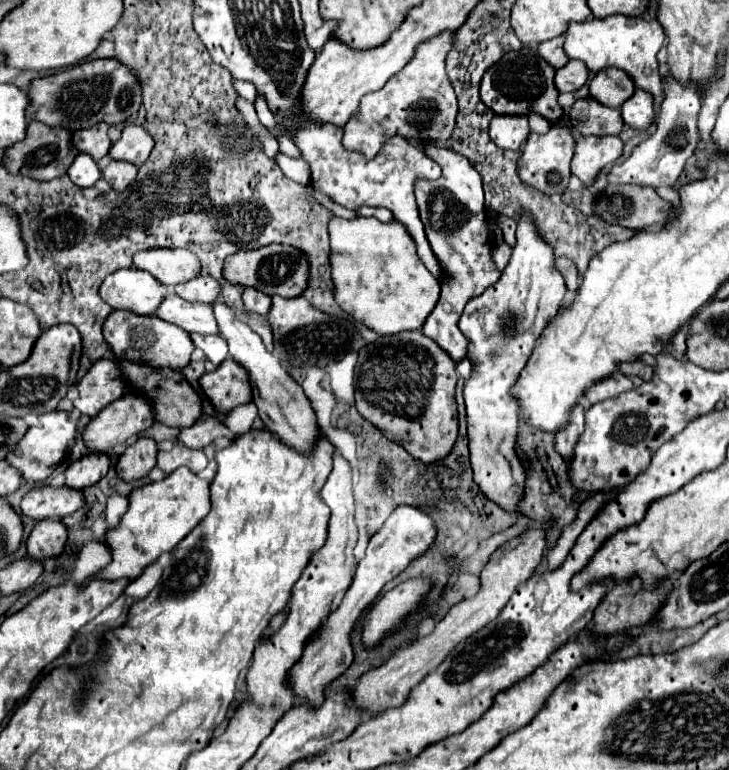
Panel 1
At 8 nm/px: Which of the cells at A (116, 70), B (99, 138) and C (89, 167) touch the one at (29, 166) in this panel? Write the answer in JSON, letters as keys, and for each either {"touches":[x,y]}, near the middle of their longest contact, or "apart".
{"A":{"touches":[51,126]},"B":{"touches":[73,143]},"C":{"touches":[72,163]}}

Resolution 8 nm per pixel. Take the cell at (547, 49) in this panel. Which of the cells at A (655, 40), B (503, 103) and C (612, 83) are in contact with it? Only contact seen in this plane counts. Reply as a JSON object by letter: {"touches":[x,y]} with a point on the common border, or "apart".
{"A":{"touches":[564,48]},"B":{"touches":[545,59]},"C":"apart"}

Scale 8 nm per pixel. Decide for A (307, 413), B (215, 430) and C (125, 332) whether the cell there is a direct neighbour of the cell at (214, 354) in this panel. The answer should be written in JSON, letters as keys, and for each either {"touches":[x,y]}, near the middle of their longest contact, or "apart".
{"A":{"touches":[227,344]},"B":"apart","C":{"touches":[192,341]}}

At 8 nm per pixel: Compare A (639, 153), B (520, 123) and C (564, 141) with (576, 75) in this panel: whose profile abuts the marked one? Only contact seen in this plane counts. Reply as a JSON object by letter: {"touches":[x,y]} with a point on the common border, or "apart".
{"A":"apart","B":"apart","C":"apart"}

